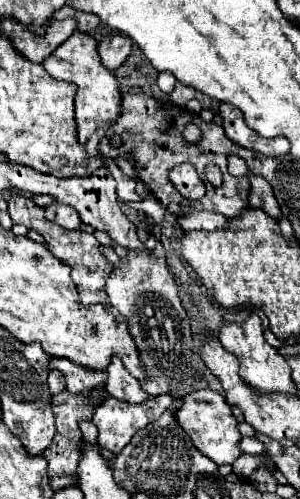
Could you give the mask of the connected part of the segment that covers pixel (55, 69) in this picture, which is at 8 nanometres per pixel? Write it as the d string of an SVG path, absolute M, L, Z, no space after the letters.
M75 31L65 43L61 43L43 63L45 71L53 79L69 81L77 85L75 93L75 123L77 123L77 139L87 149L89 155L99 155L99 141L105 135L105 131L117 121L121 113L121 93L117 77L103 67L99 53L97 53L97 41L81 31Z

